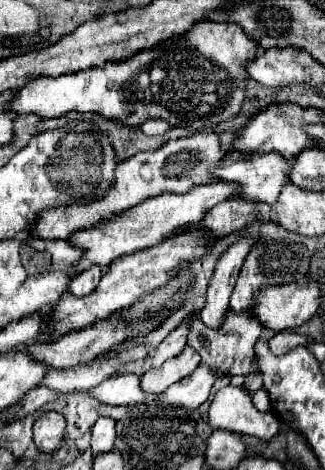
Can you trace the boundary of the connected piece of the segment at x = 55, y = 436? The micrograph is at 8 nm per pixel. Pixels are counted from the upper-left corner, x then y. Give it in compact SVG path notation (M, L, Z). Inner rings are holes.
M47 411L35 419L35 445L41 453L55 453L63 447L65 417L57 411Z

